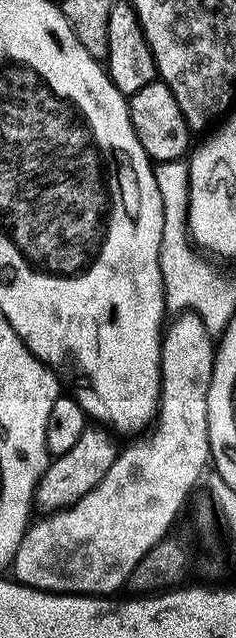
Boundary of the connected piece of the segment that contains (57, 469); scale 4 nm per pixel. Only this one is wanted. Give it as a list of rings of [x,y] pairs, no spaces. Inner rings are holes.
[[[90,428],[83,432],[83,440],[75,444],[72,452],[67,456],[53,458],[49,464],[49,471],[43,476],[43,480],[37,486],[35,506],[42,515],[57,514],[60,510],[71,508],[87,496],[99,484],[103,484],[103,476],[115,468],[115,460],[119,453],[119,446],[112,442],[110,431],[105,428]],[[42,510],[42,511],[41,511]]]

